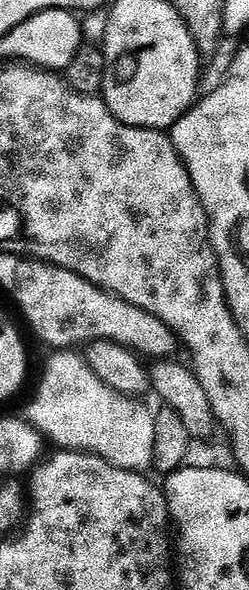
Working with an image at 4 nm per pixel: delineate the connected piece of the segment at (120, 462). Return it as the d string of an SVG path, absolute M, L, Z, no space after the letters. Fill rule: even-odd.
M56 353L48 363L40 388L28 407L27 422L45 440L53 439L60 449L87 451L115 467L127 471L147 472L153 466L154 415L143 407L143 402L127 395L119 395L107 387L76 353Z

